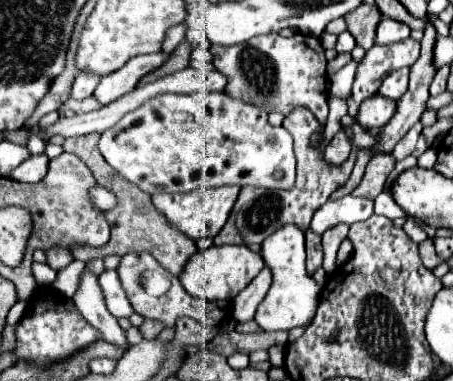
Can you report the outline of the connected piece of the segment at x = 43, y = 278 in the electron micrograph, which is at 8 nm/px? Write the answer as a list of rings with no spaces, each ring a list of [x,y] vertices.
[[[35,262],[33,268],[35,268],[35,274],[33,274],[33,276],[35,276],[37,284],[45,284],[45,286],[53,284],[53,280],[55,280],[55,276],[57,276],[55,270],[51,270],[47,264],[41,264],[41,262]]]

